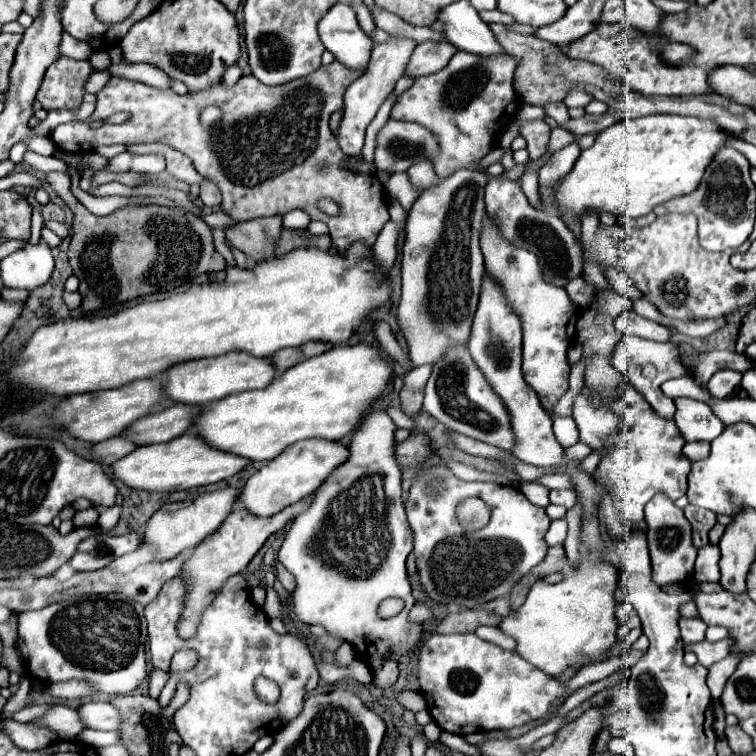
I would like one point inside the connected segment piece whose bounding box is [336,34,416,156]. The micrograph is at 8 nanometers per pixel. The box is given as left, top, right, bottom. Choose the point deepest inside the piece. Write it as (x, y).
(389, 60)

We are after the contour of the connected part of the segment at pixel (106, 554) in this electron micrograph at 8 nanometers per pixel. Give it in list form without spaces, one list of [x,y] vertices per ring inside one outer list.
[[[100,532],[96,536],[90,536],[78,544],[76,554],[68,562],[76,572],[80,570],[100,570],[108,566],[114,558],[128,554],[140,546],[138,534],[126,534],[126,536],[108,536],[106,532]]]

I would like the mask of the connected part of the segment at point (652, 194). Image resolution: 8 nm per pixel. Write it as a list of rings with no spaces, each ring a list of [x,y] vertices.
[[[652,114],[634,120],[620,120],[596,136],[594,146],[580,154],[572,172],[554,188],[550,200],[544,202],[542,198],[542,206],[552,214],[562,214],[562,210],[572,210],[574,214],[584,216],[586,212],[596,210],[628,218],[644,216],[652,212],[656,204],[694,192],[700,186],[700,180],[706,168],[710,166],[714,154],[722,146],[726,146],[726,138],[728,138],[726,130],[718,126],[714,120],[704,120],[696,116]]]

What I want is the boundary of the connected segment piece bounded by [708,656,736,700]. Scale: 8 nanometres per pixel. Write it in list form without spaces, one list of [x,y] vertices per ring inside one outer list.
[[[726,656],[724,660],[712,664],[708,670],[708,688],[712,692],[712,698],[718,700],[722,696],[722,690],[724,690],[724,684],[728,680],[728,676],[734,672],[736,668],[736,658],[734,656]]]

